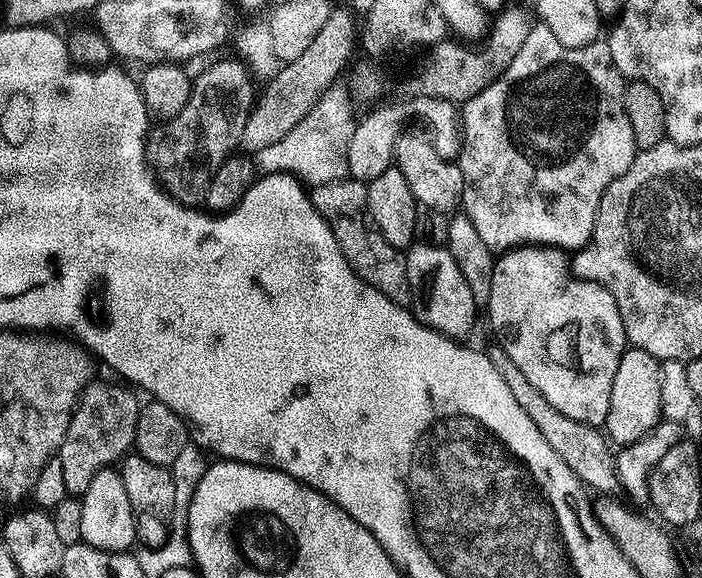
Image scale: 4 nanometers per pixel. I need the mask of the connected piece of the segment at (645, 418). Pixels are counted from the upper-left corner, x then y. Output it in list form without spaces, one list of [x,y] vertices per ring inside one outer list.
[[[625,347],[622,362],[618,362],[618,374],[614,374],[614,390],[610,390],[610,410],[603,425],[607,439],[609,436],[616,446],[632,444],[660,423],[659,377],[660,361],[646,354],[646,350]]]

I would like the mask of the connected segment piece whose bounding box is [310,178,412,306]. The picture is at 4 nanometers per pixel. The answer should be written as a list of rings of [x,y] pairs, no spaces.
[[[345,178],[313,187],[310,192],[312,205],[332,227],[334,238],[346,258],[346,262],[366,283],[374,286],[386,298],[405,306],[412,303],[412,291],[406,270],[406,256],[401,249],[390,246],[386,238],[372,223],[368,214],[368,185],[362,181]]]

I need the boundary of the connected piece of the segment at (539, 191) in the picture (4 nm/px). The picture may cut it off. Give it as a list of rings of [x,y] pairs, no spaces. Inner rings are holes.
[[[536,22],[531,25],[526,42],[520,45],[517,56],[513,58],[507,69],[500,73],[497,78],[492,79],[481,92],[474,94],[462,104],[459,113],[459,127],[462,129],[460,142],[460,154],[458,165],[464,179],[462,195],[462,212],[474,222],[474,230],[478,230],[482,242],[493,250],[507,250],[519,248],[530,244],[538,244],[550,248],[563,248],[575,250],[583,248],[592,236],[594,218],[598,212],[600,199],[610,186],[625,172],[634,162],[637,154],[637,146],[634,142],[634,130],[630,130],[630,118],[626,118],[624,109],[624,86],[626,77],[614,67],[614,58],[610,54],[610,46],[603,39],[596,39],[589,45],[578,49],[570,49],[569,52],[560,52],[561,42],[554,38],[553,31],[549,30],[543,23]],[[536,48],[540,48],[540,76],[536,76]]]

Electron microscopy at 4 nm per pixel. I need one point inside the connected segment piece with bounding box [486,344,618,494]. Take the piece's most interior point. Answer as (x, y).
(578, 444)

